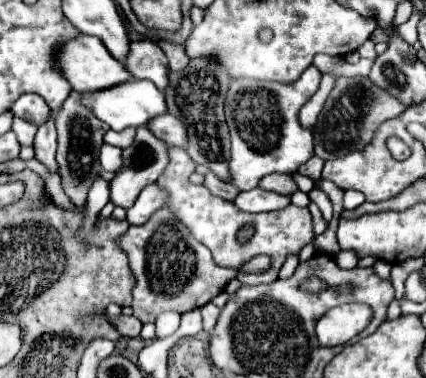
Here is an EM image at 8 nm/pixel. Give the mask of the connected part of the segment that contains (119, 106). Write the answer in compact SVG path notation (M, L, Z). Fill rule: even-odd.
M134 80L134 82L124 82L122 86L114 86L110 90L100 90L94 94L84 94L84 102L92 102L94 114L102 118L112 130L124 130L124 128L140 128L146 126L152 118L162 116L168 112L164 92L158 90L150 80ZM94 100L94 102L92 102Z

